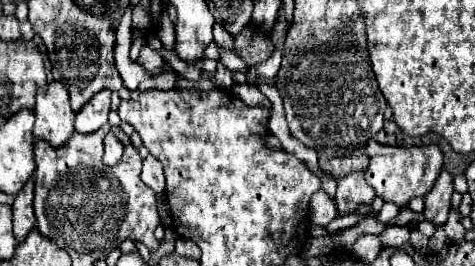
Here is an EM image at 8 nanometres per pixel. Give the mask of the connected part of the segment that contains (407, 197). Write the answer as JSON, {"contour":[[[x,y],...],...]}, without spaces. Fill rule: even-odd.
{"contour":[[[371,139],[363,153],[367,153],[369,157],[369,169],[365,171],[367,183],[375,189],[377,197],[381,197],[383,201],[391,201],[399,207],[407,207],[413,197],[425,197],[443,169],[443,155],[437,145],[387,147]]]}

